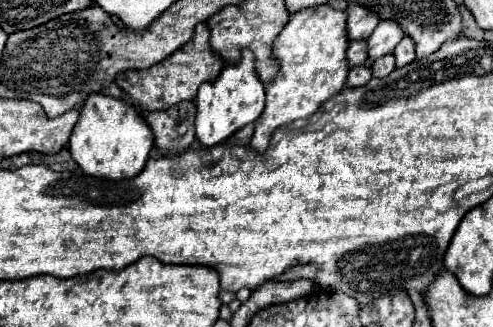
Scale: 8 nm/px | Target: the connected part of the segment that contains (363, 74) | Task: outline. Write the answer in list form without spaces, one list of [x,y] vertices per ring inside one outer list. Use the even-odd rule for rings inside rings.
[[[361,65],[361,67],[353,67],[349,71],[349,77],[347,77],[347,87],[361,87],[365,85],[367,81],[371,79],[371,69]]]

